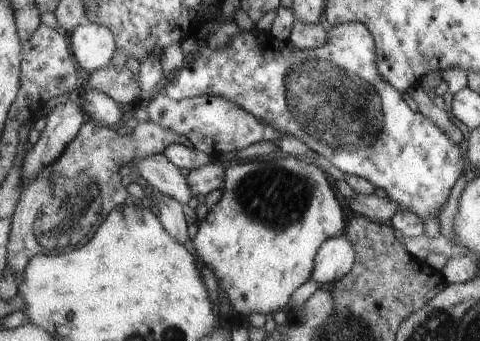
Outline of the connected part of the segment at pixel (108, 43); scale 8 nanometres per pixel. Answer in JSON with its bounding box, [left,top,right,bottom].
[69,22,117,75]

